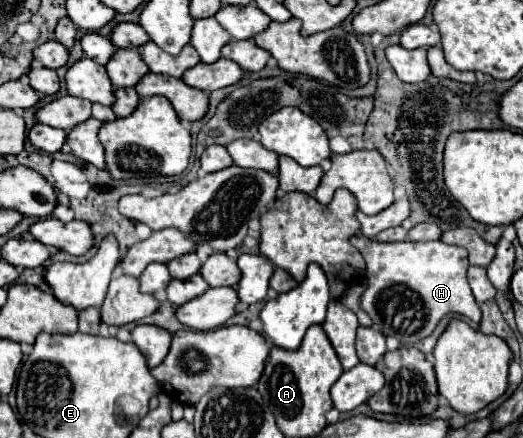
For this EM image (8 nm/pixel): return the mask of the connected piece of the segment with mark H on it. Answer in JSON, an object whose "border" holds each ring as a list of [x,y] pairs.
{"border":[[[354,236],[352,246],[368,264],[368,288],[362,294],[362,308],[372,322],[384,328],[384,336],[394,336],[410,346],[434,332],[446,314],[460,314],[480,322],[482,312],[466,280],[468,252],[444,242],[374,242],[366,236]]]}

